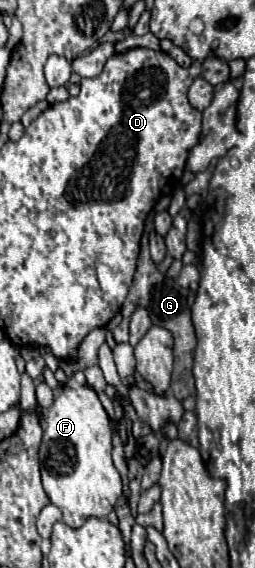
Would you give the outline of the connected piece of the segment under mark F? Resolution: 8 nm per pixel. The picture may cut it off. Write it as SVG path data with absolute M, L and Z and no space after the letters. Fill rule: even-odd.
M85 385L65 387L45 415L45 431L39 449L43 489L63 513L63 523L77 529L89 517L105 519L123 493L121 475L111 461L109 417L97 393Z

